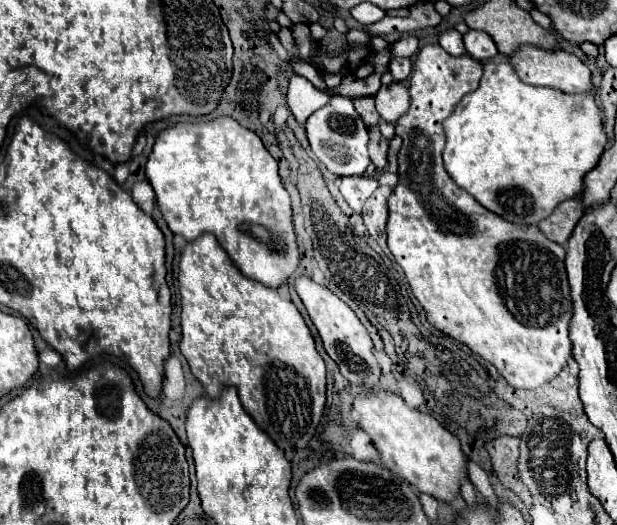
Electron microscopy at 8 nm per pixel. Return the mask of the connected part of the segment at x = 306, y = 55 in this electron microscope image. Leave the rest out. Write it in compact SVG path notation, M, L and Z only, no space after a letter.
M296 24L293 26L292 35L294 37L295 43L299 46L301 59L304 61L309 61L311 56L313 38L310 32L309 26L307 24Z

